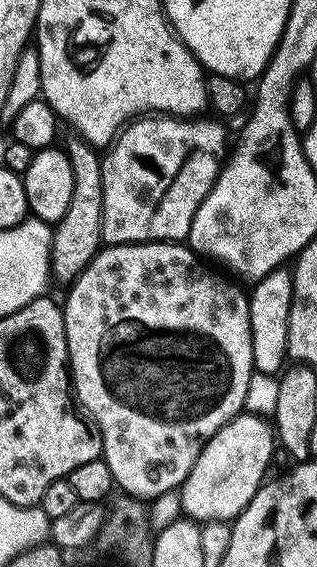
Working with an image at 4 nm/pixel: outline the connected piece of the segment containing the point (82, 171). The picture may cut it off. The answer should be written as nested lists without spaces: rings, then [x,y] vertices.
[[[69,135],[69,140],[62,144],[62,150],[74,166],[74,198],[66,218],[55,225],[52,233],[52,279],[58,285],[71,286],[94,262],[94,258],[105,247],[104,242],[104,187],[102,170],[104,162],[101,153],[85,142],[81,136]]]

